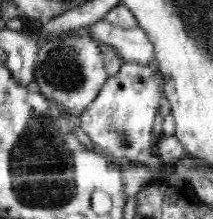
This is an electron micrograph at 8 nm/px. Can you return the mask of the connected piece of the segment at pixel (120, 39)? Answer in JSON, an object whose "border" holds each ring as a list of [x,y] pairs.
{"border":[[[105,16],[86,28],[91,30],[90,36],[94,40],[116,48],[115,52],[122,60],[159,67],[154,45],[139,26],[130,30],[124,29],[110,24]]]}

